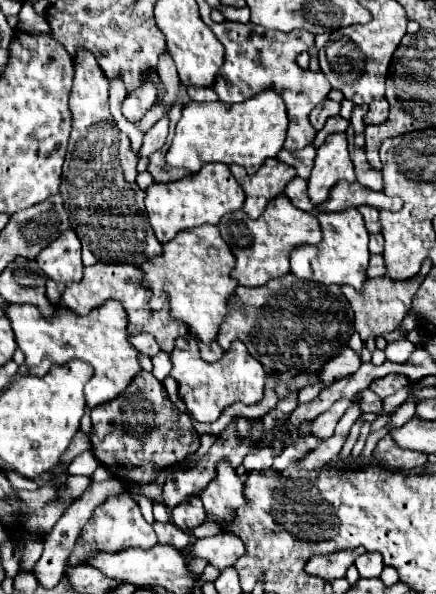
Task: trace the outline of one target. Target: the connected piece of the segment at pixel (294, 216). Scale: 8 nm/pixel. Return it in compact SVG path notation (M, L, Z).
M278 194L274 200L270 200L270 204L266 206L264 214L258 220L250 220L240 212L230 212L230 216L222 218L218 230L236 256L236 266L230 276L234 276L234 280L240 286L262 286L270 278L284 276L286 272L290 272L288 258L294 246L306 242L318 244L322 240L322 232L316 216L294 208L284 194Z

